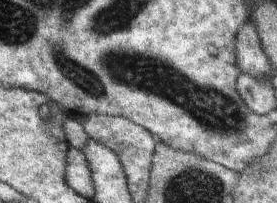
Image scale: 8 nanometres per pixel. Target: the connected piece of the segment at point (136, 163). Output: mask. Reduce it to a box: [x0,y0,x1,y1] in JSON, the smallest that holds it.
[82,114,157,183]

